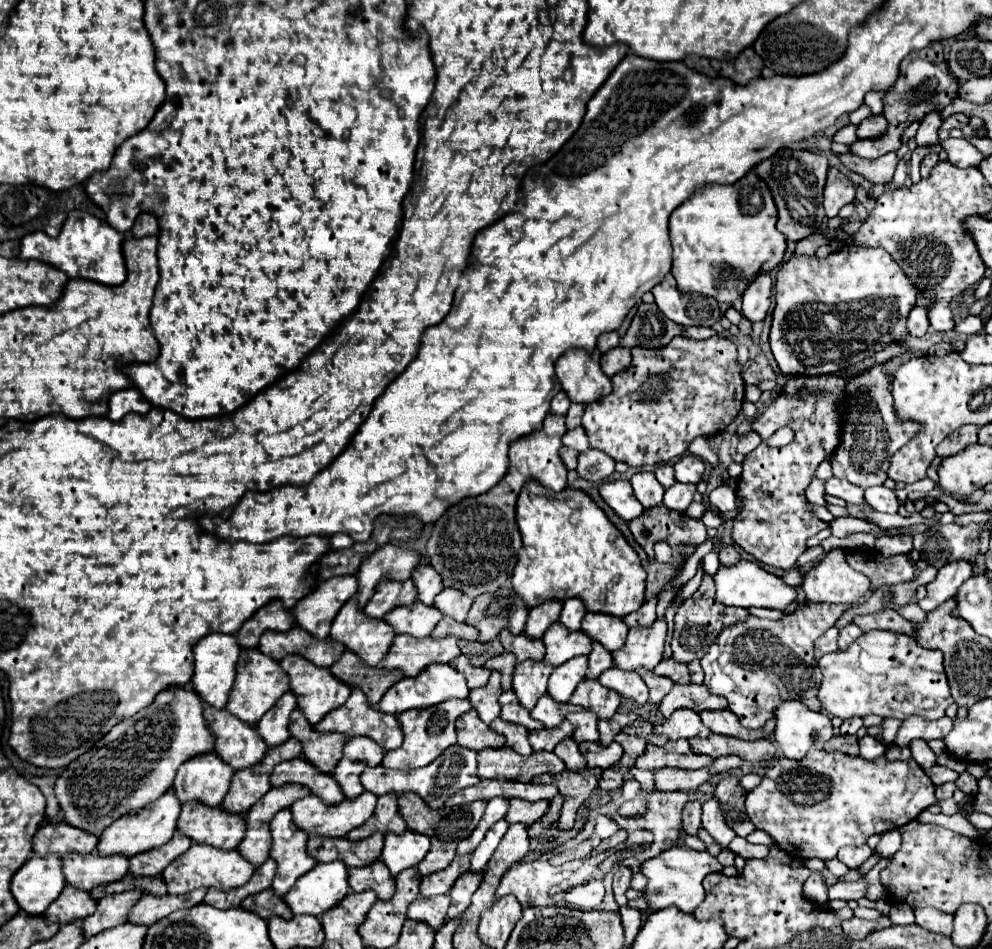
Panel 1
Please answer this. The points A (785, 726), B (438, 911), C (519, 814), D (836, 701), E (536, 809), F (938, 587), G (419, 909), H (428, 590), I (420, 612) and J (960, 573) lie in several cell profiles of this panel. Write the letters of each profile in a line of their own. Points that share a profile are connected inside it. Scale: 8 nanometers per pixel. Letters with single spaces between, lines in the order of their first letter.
A
B G
C E
D
F J
H
I

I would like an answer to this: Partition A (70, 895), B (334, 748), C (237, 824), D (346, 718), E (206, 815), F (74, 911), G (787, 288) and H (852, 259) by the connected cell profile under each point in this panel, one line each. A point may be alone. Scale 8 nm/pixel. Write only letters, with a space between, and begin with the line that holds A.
A F
B
C E
D
G H

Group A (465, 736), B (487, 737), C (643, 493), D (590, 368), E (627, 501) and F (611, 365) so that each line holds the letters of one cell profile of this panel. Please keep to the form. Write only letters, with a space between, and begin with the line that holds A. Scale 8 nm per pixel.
A B
C
D
E
F

